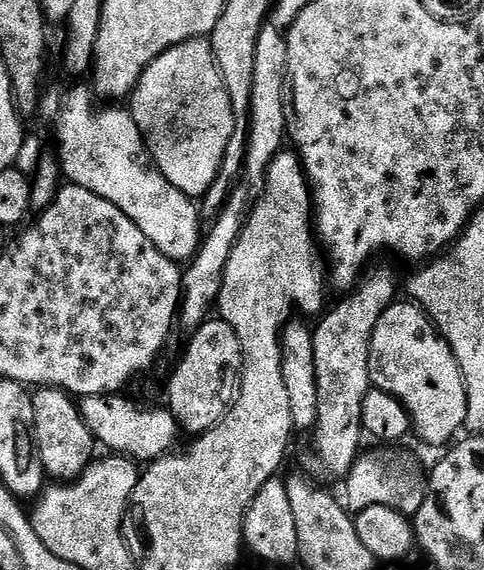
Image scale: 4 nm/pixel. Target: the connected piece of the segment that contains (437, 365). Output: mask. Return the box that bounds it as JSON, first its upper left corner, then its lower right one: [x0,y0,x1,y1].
[369,299,467,445]

